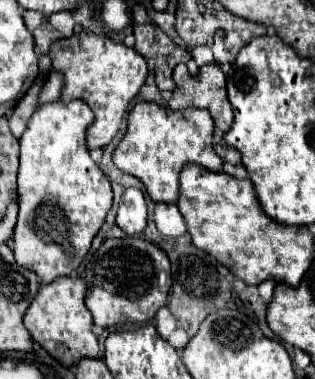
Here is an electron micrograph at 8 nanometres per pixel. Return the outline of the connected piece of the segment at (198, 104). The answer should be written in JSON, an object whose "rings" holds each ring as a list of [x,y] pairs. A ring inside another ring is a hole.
{"rings":[[[211,62],[207,66],[201,66],[199,68],[199,74],[196,76],[191,76],[190,73],[185,72],[187,68],[185,66],[177,66],[175,72],[173,72],[173,80],[177,80],[177,85],[175,90],[173,90],[173,95],[171,102],[169,102],[169,108],[173,110],[185,110],[185,108],[205,108],[211,112],[213,120],[215,120],[215,136],[213,136],[213,148],[215,152],[221,156],[223,162],[229,162],[229,164],[241,164],[241,154],[229,146],[225,140],[223,140],[223,134],[231,128],[233,124],[233,108],[227,100],[227,90],[225,90],[225,74],[221,70],[221,66],[217,62]]]}

